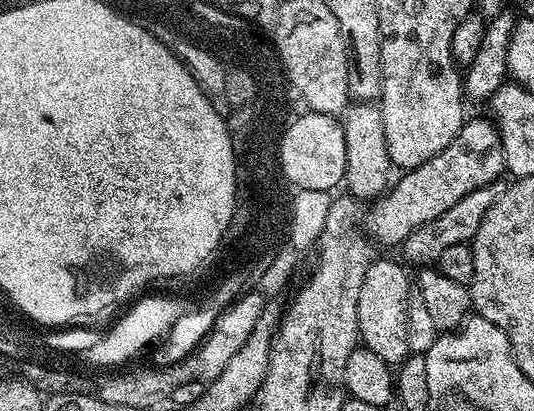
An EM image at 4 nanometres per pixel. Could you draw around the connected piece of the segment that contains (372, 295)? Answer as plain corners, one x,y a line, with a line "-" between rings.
371,260
360,286
360,298
356,302
358,335
361,343
376,358
397,366
411,355
408,346
408,302
412,295
412,276
409,276
394,260

